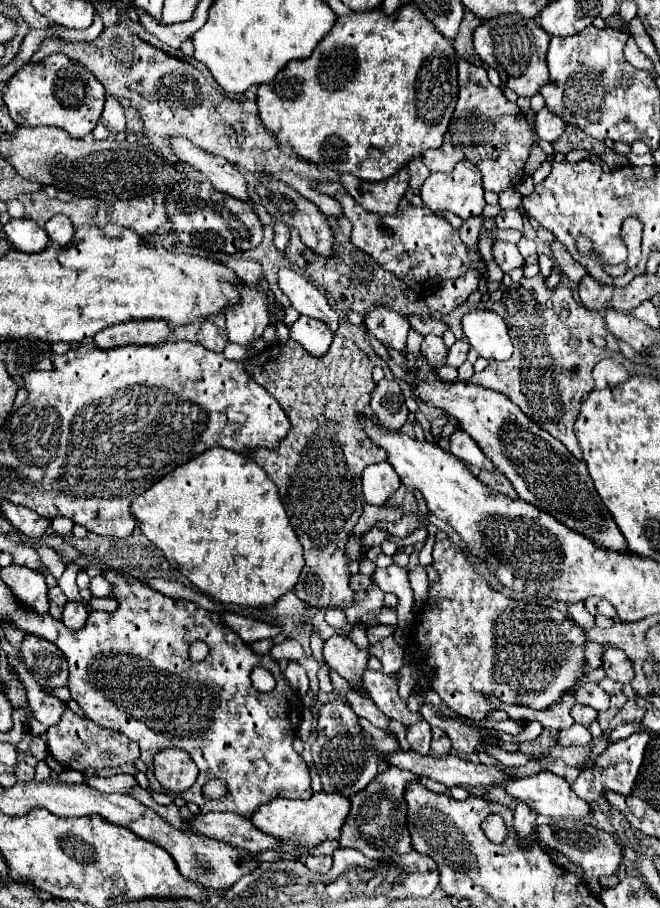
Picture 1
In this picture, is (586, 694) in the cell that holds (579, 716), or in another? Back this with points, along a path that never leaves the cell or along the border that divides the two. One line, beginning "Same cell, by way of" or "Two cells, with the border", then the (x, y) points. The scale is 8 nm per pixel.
Two cells, with the border (575, 703), (592, 706), (594, 709), (596, 709), (596, 711), (599, 712)

